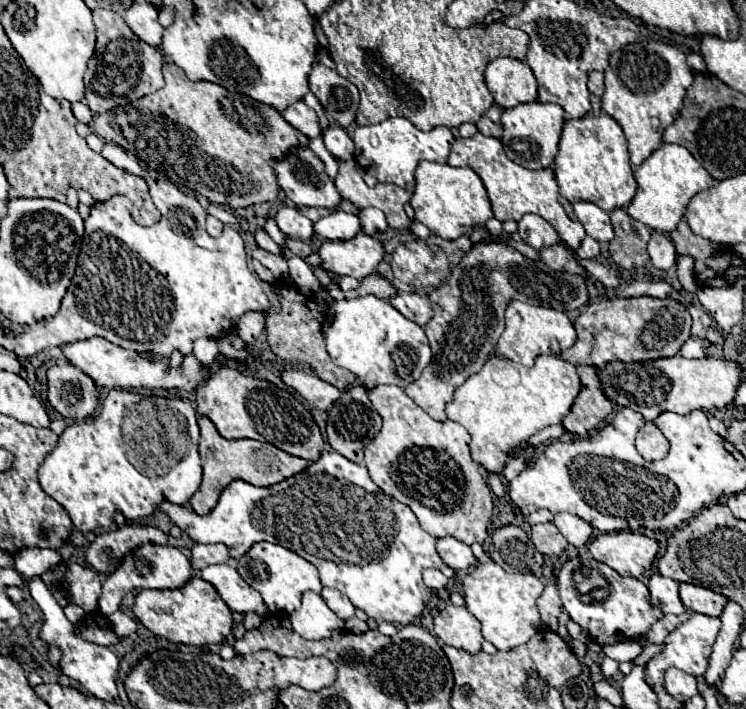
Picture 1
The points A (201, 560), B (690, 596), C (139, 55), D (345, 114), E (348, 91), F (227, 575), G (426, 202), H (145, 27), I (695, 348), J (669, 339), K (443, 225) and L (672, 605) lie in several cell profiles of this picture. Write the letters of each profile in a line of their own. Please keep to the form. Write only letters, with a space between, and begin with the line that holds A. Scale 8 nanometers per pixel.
A
B
C
D E
F
G K
H
I
J
L

